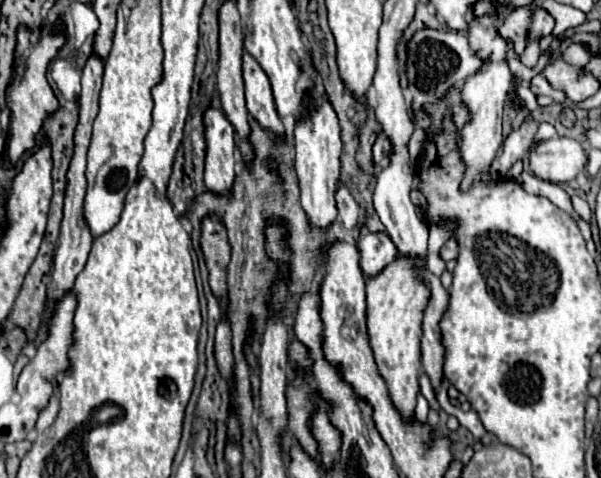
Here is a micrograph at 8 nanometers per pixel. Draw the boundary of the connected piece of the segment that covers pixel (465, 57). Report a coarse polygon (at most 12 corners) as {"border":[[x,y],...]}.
{"border":[[420,30],[408,48],[414,96],[412,168],[426,142],[422,112],[478,70],[466,32]]}

